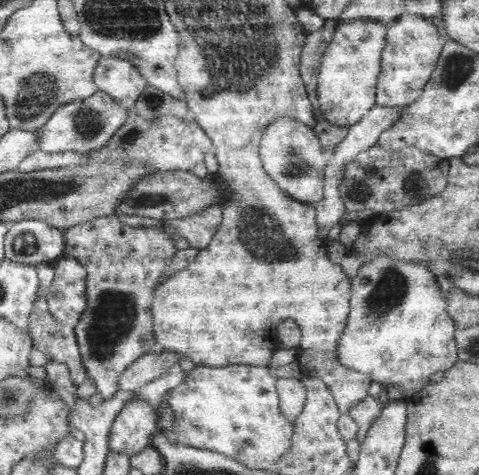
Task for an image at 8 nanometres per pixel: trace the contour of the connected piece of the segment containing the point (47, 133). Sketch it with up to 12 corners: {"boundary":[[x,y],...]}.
{"boundary":[[105,90],[59,107],[40,128],[48,154],[92,153],[129,117]]}

